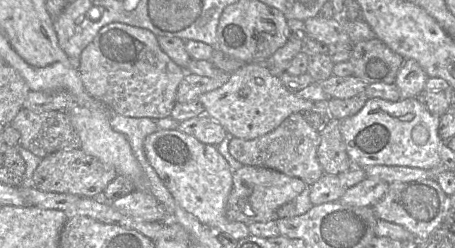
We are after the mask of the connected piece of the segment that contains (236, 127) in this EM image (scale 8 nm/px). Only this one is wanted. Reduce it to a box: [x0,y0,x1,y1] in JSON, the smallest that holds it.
[198,63,316,140]

